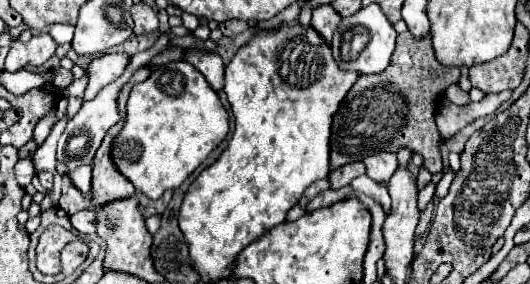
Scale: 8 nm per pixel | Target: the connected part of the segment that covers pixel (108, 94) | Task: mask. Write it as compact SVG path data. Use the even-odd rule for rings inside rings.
M167 34L160 35L153 47L146 51L138 52L132 56L131 62L127 66L125 72L123 72L123 76L119 76L115 82L107 84L107 86L105 86L105 88L103 88L93 100L83 102L81 110L75 114L75 118L69 120L69 124L65 126L65 130L63 130L61 138L59 138L57 160L65 162L69 170L75 170L75 168L79 168L79 166L83 166L83 164L91 164L91 160L93 160L93 156L95 156L95 150L101 146L101 142L103 142L107 130L109 130L111 126L115 126L115 124L121 120L119 110L117 110L117 96L119 96L121 88L125 86L125 82L133 76L138 68L149 63L153 56L165 50L168 42L169 38Z

